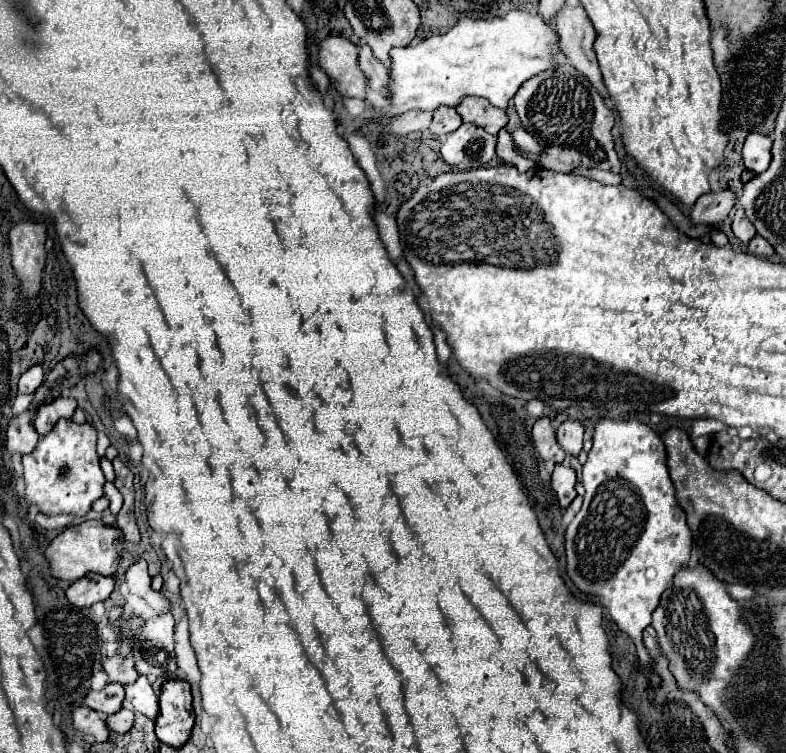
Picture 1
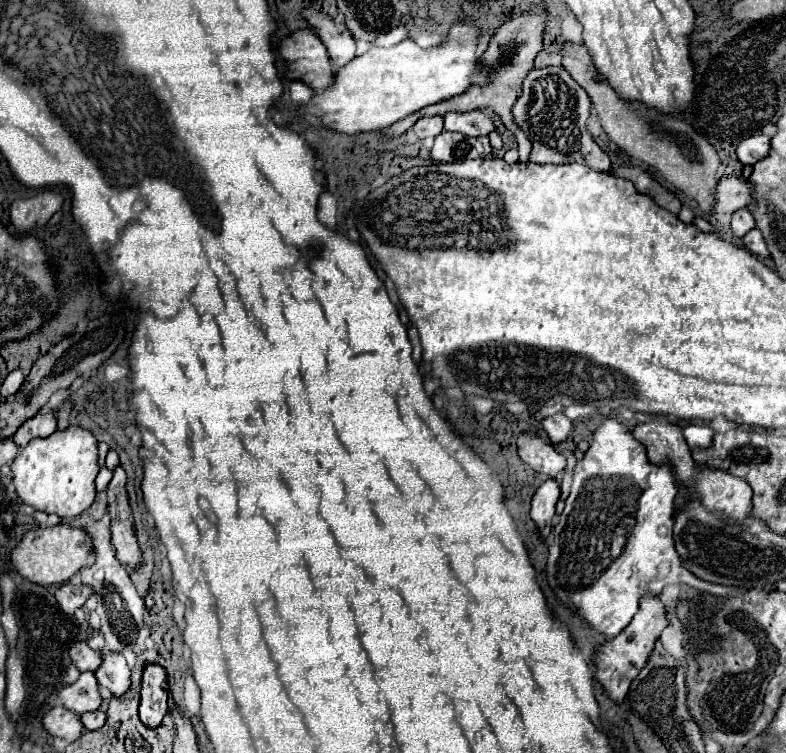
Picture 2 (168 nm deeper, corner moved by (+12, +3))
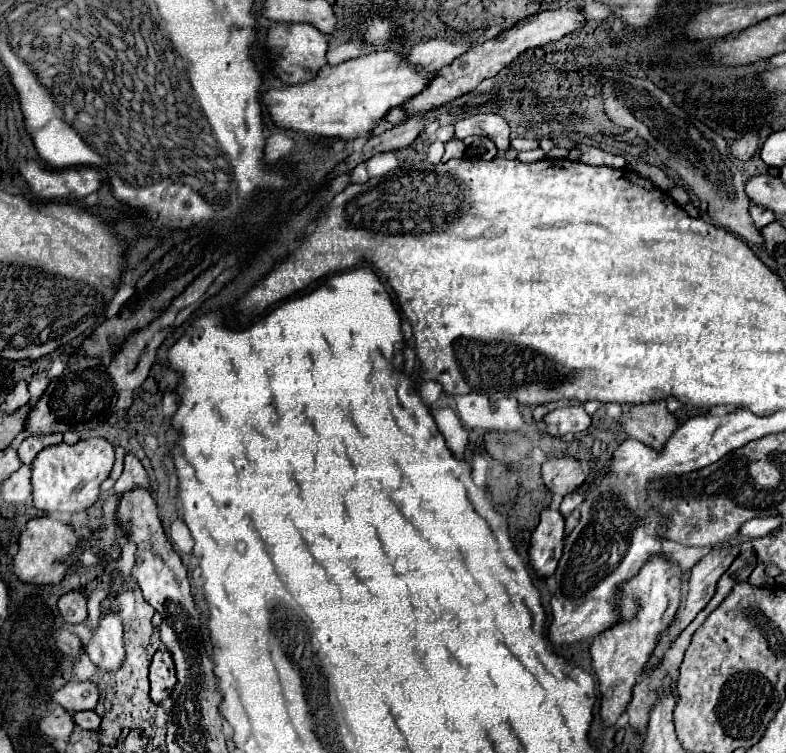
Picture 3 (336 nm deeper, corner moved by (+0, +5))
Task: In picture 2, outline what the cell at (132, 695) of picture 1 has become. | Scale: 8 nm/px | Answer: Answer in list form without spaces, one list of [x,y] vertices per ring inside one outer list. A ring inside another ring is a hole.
[[[104,654],[102,666],[94,674],[98,678],[98,684],[108,688],[114,696],[124,696],[124,692],[128,692],[128,688],[132,686],[130,668],[122,654]]]

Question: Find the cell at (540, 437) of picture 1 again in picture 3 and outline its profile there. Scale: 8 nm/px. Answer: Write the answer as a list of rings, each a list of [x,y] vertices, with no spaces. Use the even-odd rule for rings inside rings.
[[[548,458],[542,464],[542,480],[550,492],[566,496],[584,484],[584,472],[574,458]]]

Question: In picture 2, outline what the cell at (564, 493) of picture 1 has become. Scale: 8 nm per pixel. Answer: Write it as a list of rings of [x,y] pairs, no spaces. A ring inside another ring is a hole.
[[[546,478],[546,482],[536,490],[532,498],[532,510],[530,516],[538,524],[540,534],[546,536],[552,526],[552,516],[556,514],[556,502],[560,498],[560,486],[556,480]]]

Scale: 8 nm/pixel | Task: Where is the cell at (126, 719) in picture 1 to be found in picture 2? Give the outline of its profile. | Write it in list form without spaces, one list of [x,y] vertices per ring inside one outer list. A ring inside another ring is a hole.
[[[102,710],[88,712],[88,714],[82,714],[80,720],[82,720],[86,730],[98,730],[98,728],[102,728],[106,724],[106,712],[102,712]]]

